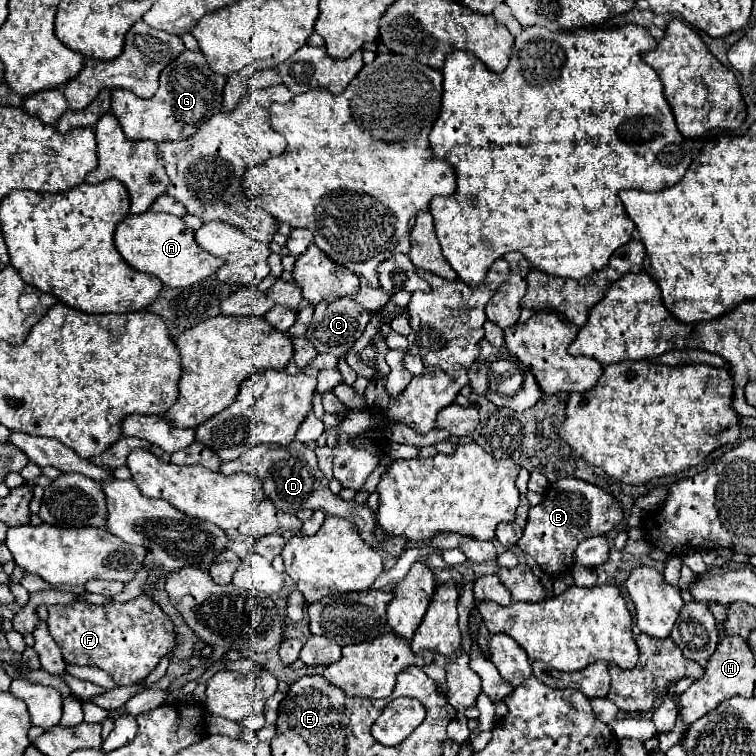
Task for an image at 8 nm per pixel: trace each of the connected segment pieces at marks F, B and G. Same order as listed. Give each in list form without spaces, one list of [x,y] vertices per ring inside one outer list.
[[[140,595],[126,603],[92,605],[74,601],[48,607],[48,631],[70,665],[92,665],[106,671],[116,685],[146,679],[160,659],[174,647],[176,633],[170,617],[150,597]]]
[[[564,477],[556,483],[550,483],[544,499],[536,507],[530,507],[528,523],[524,527],[522,539],[518,541],[518,547],[532,555],[532,559],[546,575],[558,577],[572,571],[574,551],[580,541],[594,535],[608,535],[622,519],[624,509],[610,493],[582,479]]]
[[[184,51],[174,63],[170,63],[160,75],[160,87],[152,99],[142,99],[126,89],[112,91],[112,113],[120,121],[130,141],[182,141],[198,131],[198,127],[220,113],[222,91],[226,77],[210,71],[204,55],[198,51]]]

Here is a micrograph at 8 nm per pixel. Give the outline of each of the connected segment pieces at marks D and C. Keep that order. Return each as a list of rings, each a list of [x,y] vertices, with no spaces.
[[[290,443],[286,447],[278,445],[258,445],[258,447],[252,447],[248,449],[242,457],[234,459],[234,461],[226,461],[222,467],[220,467],[220,473],[226,473],[226,475],[232,475],[232,473],[250,473],[250,475],[256,475],[262,483],[264,483],[264,493],[266,497],[280,509],[280,511],[286,511],[286,513],[298,513],[300,509],[322,509],[326,511],[328,515],[336,515],[336,517],[346,517],[346,519],[352,519],[358,527],[358,533],[360,537],[374,549],[382,549],[386,553],[390,553],[394,559],[398,559],[404,549],[406,549],[406,543],[408,539],[406,537],[386,537],[384,541],[378,541],[376,535],[374,535],[374,529],[376,529],[376,513],[366,505],[366,503],[356,503],[356,501],[346,501],[342,499],[340,495],[334,495],[330,489],[328,489],[328,479],[324,477],[324,473],[320,471],[318,467],[318,459],[316,459],[316,453],[312,449],[308,449],[304,443]]]
[[[350,297],[336,299],[334,303],[318,303],[306,337],[320,353],[344,357],[362,337],[368,321],[368,311]]]

